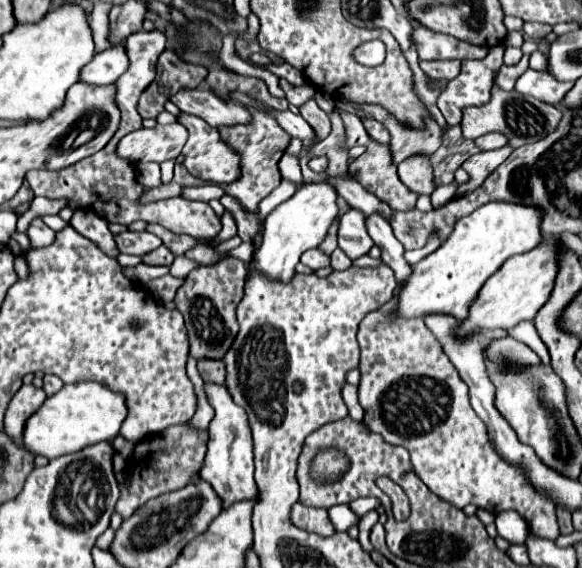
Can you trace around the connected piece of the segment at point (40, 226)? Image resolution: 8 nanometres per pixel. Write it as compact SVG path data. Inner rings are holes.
M33 219L31 225L29 225L29 229L27 229L27 237L31 241L31 249L47 247L49 243L53 243L55 231L49 229L41 219Z

